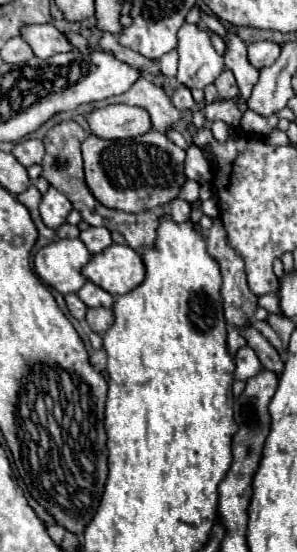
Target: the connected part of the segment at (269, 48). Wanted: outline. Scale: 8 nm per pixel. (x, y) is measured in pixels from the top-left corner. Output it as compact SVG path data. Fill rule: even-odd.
M258 41L258 43L248 43L248 61L256 67L268 67L278 59L280 53L280 45L272 43L272 41Z

